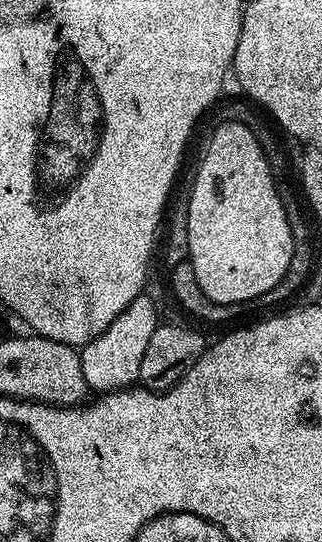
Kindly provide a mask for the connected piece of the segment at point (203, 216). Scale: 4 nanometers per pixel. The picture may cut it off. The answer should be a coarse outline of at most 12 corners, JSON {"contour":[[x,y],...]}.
{"contour":[[219,123],[188,191],[213,303],[284,278],[292,229],[254,132]]}

